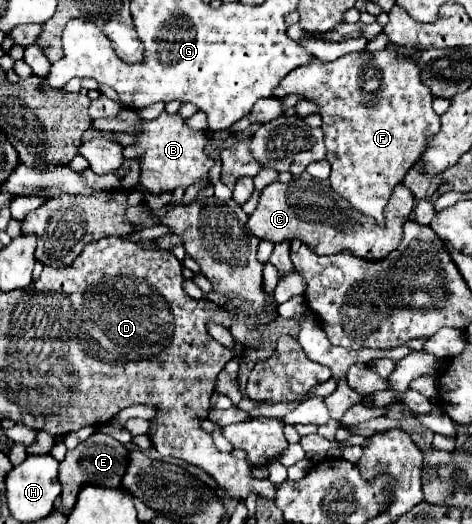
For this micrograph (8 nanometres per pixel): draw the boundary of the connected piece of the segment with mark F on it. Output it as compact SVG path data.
M394 50L354 52L354 54L346 54L346 56L342 56L342 58L334 60L334 62L328 62L328 64L324 64L324 62L320 62L320 60L314 60L314 62L308 64L308 66L300 66L300 68L292 70L286 78L280 80L278 88L274 88L274 96L276 96L276 98L282 98L288 95L289 92L306 94L306 98L310 98L312 102L316 102L316 104L320 106L324 144L326 144L326 150L328 150L326 160L328 160L330 166L332 166L332 174L330 174L330 184L332 184L332 188L334 188L342 198L346 198L358 212L368 214L368 216L376 218L378 222L382 222L382 220L384 220L384 206L386 206L386 202L388 202L394 186L396 186L396 184L406 176L406 172L416 164L418 156L422 154L422 150L424 150L424 146L426 146L428 136L432 136L432 134L436 134L436 132L440 130L440 116L432 110L432 94L430 94L430 88L426 88L426 86L422 84L422 80L420 80L420 68L416 66L416 62L410 60L410 58L406 58L406 56L400 54L400 52L394 52Z

